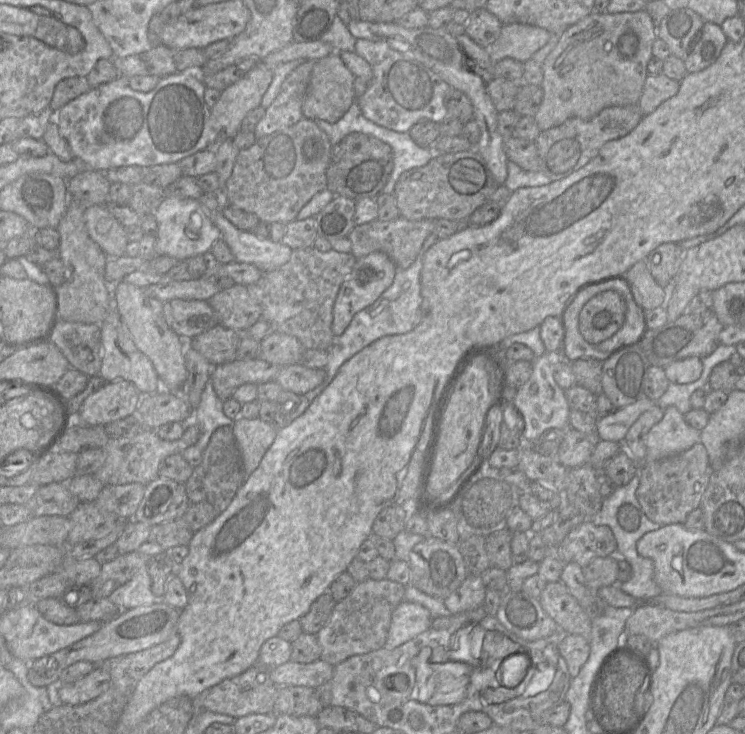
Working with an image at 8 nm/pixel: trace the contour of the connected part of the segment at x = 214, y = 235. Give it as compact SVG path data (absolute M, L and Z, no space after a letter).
M167 196L153 214L158 224L156 256L165 255L183 261L209 252L215 241L221 238L220 230L197 199Z

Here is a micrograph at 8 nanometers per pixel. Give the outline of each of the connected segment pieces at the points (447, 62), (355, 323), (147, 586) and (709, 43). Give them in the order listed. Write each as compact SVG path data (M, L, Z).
M357 19L348 24L348 29L356 39L384 42L392 49L409 55L409 57L414 57L440 76L452 89L459 90L469 97L473 106L473 119L476 120L480 128L480 138L476 149L487 163L495 182L498 185L503 185L507 178L508 158L504 150L504 138L497 127L499 112L487 93L487 83L477 73L464 66L464 54L457 38L449 33L446 28L425 26L409 29L398 22L374 23Z
M430 234L424 241L419 255L406 269L397 269L391 285L370 306L356 313L349 326L342 335L334 337L332 346L328 349L328 363L325 367L326 377L315 389L301 396L297 409L288 415L289 425L310 406L333 381L341 366L359 351L372 342L388 335L405 334L413 330L422 320L422 296L420 287L420 274L424 255L427 250L437 241L434 234Z
M144 566L134 574L130 581L115 589L109 595L109 600L121 611L125 611L139 606L152 605L161 599L152 593L148 567Z
M705 22L701 28L701 38L695 51L689 53L684 61L687 73L699 72L712 65L720 56L727 42L728 38L721 26Z

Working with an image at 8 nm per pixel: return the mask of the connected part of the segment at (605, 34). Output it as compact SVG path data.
M646 10L608 14L593 12L567 28L542 64L543 100L533 116L540 131L556 127L571 118L590 119L611 106L633 105L639 102L648 76L647 65L657 29Z

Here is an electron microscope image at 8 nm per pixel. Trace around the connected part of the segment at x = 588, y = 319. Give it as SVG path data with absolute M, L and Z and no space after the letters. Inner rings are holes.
M604 291L590 299L579 315L579 332L589 344L599 344L624 325L626 303L616 291Z

